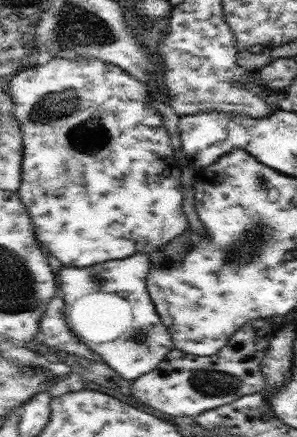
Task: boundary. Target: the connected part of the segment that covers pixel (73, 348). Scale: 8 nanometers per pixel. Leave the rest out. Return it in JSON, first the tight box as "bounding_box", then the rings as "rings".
{"bounding_box":[39,292,93,360],"rings":[[[60,292],[48,303],[46,312],[40,318],[39,341],[54,346],[58,350],[64,350],[72,356],[93,360],[92,349],[68,328],[65,316],[65,302]]]}

